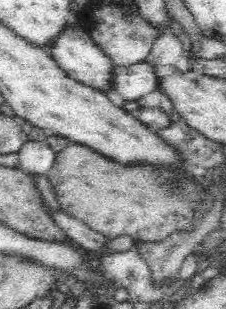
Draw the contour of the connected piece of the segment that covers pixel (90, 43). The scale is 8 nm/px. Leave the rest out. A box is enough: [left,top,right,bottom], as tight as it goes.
[46,25,115,92]

